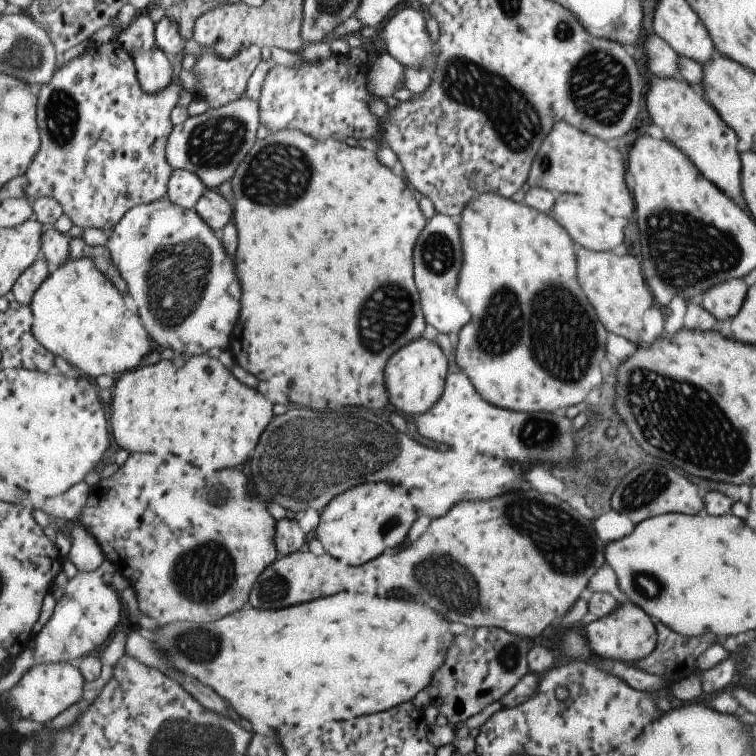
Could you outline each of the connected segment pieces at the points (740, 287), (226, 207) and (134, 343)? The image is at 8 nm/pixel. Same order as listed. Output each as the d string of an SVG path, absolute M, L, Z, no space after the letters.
M741 278L725 280L723 284L713 285L704 292L700 304L703 304L705 310L711 310L715 318L727 318L739 310L741 300L745 298L745 290L747 286Z
M207 188L194 209L220 235L234 218L234 207L219 194L217 189Z
M90 258L69 260L63 266L52 270L52 275L37 290L30 306L33 309L33 332L41 344L69 362L76 372L84 372L91 378L107 374L115 378L141 368L147 356L157 349L148 328L139 313L131 312L125 306L124 294L114 282Z

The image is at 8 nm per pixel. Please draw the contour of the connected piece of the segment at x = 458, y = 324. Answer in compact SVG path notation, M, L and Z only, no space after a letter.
M435 214L421 231L415 254L415 278L421 290L422 307L426 321L438 332L451 334L473 321L469 307L457 294L460 270L464 261L460 224L449 215Z

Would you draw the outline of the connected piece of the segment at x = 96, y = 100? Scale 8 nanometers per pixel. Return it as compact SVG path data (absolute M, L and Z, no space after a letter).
M119 39L104 45L97 46L94 44L79 58L62 61L56 73L53 73L51 80L41 86L38 94L38 121L40 122L42 145L25 174L29 179L28 198L31 198L33 202L41 197L55 197L61 204L64 214L68 216L73 225L80 226L83 229L101 230L113 230L115 226L120 224L125 214L129 210L135 209L136 206L165 200L168 194L168 182L174 171L166 157L166 146L168 145L169 135L175 126L172 121L172 112L181 102L181 93L182 86L179 83L166 86L166 89L155 94L145 91L138 78L136 62L130 52L124 49L123 43Z

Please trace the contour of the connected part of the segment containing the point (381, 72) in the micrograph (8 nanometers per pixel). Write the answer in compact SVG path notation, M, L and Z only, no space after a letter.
M387 50L366 64L368 70L368 89L375 97L392 95L399 87L404 87L405 66Z

